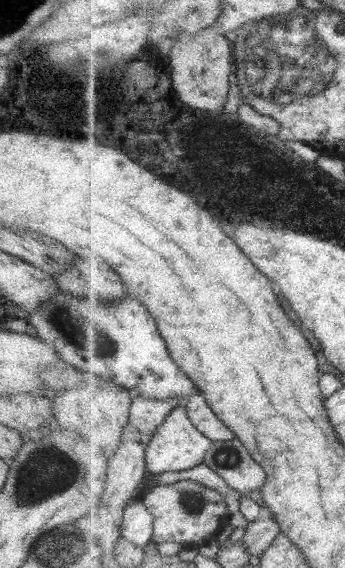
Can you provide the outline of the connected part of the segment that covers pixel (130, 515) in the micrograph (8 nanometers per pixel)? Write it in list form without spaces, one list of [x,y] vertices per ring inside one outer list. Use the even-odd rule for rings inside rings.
[[[132,502],[126,510],[123,537],[137,546],[147,547],[155,534],[155,516],[142,502]]]

